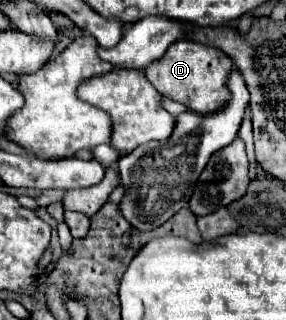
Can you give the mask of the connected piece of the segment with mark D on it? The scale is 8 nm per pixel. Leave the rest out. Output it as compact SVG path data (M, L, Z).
M192 40L174 42L160 60L154 60L146 66L148 80L160 94L182 102L190 112L198 114L218 112L218 108L226 106L226 102L230 100L228 76L232 68L234 62L222 50Z

